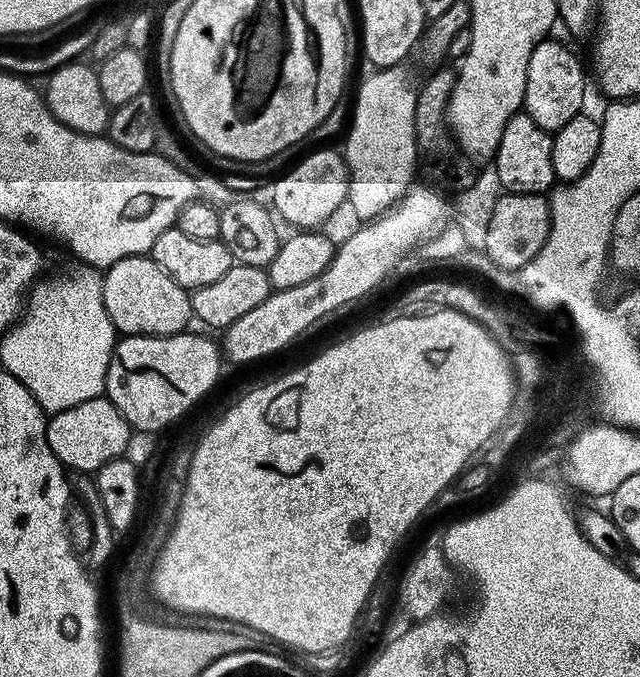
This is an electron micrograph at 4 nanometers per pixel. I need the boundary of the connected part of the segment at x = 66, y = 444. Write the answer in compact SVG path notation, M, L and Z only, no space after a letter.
M99 396L78 402L78 406L70 406L70 410L55 413L48 420L46 438L50 442L50 450L54 450L65 469L95 474L106 462L123 457L132 432L124 415L104 396Z

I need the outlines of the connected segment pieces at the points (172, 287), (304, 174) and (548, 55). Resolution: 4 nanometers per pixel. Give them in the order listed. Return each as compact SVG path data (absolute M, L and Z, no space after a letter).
M151 255L123 256L107 268L102 279L106 314L110 314L110 322L116 327L117 333L130 336L173 336L175 332L185 331L189 327L188 320L193 319L189 293L178 286L178 282L174 282L174 278L170 278L162 266L155 264Z
M320 146L317 152L312 152L297 168L292 168L276 185L272 188L271 207L274 209L275 215L279 217L285 225L293 224L291 227L296 230L316 230L324 224L340 207L345 207L348 199L348 166L344 162L343 155L339 151L336 152L332 146Z
M546 38L530 54L530 66L526 78L526 94L523 111L528 113L542 130L555 133L570 118L581 115L584 104L584 68L580 60L564 44L553 38Z

